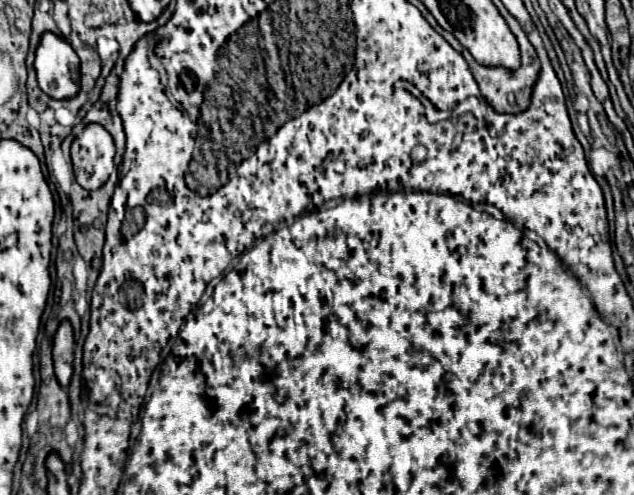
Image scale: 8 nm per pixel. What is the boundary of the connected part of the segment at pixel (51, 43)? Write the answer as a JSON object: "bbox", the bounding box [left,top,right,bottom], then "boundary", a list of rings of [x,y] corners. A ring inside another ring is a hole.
{"bbox":[36,32,80,98],"boundary":[[[44,32],[36,48],[36,76],[42,92],[50,98],[68,98],[78,92],[78,82],[72,70],[78,70],[80,60],[72,46],[56,36],[54,32]]]}

